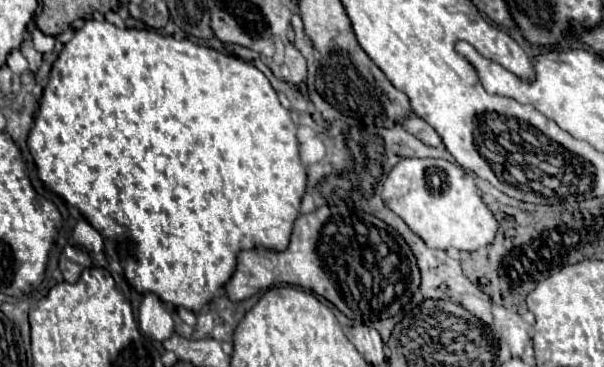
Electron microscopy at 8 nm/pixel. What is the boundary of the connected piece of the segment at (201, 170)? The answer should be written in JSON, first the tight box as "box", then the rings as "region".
{"box":[28,20,306,312],"region":[[[88,20],[84,28],[74,32],[74,38],[62,48],[56,62],[52,66],[48,84],[44,86],[46,98],[42,94],[40,112],[28,134],[28,146],[38,168],[38,178],[68,204],[76,206],[90,226],[102,234],[106,254],[122,264],[126,280],[136,288],[138,294],[156,294],[166,304],[200,312],[204,304],[214,298],[218,288],[232,278],[240,250],[286,250],[306,190],[306,166],[298,156],[296,124],[292,122],[290,112],[280,104],[276,90],[254,64],[224,52],[216,52],[214,48],[194,44],[188,38],[176,40],[172,36],[160,36],[148,28],[120,30],[106,20]]]}

